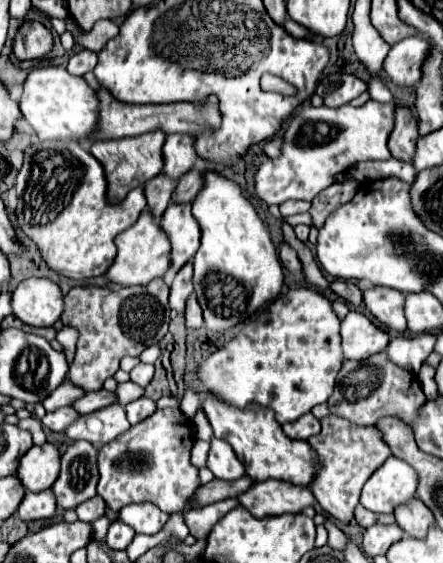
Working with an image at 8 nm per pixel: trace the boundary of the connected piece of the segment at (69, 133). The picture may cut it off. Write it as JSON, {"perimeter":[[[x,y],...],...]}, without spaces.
{"perimeter":[[[48,65],[32,69],[20,97],[20,111],[40,139],[86,139],[98,121],[98,99],[82,77],[70,75],[64,67]]]}

